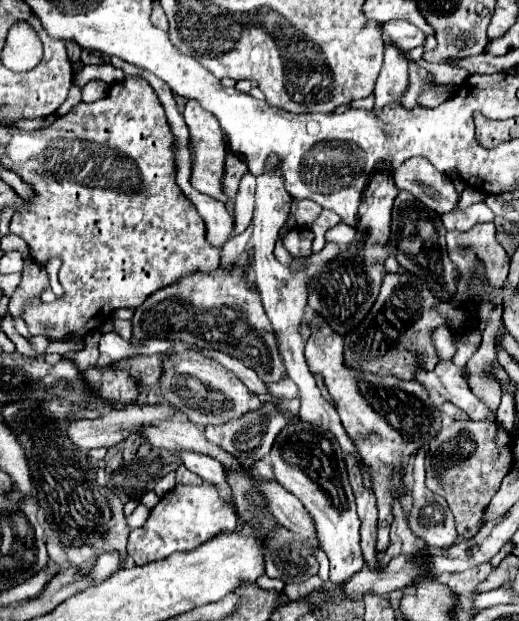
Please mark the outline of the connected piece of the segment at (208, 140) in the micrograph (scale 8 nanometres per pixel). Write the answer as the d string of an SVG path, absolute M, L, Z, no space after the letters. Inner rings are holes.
M194 100L186 102L186 108L182 112L184 122L190 132L190 150L192 150L192 174L190 174L190 184L212 198L226 200L222 194L222 176L224 176L224 158L226 158L226 144L224 144L224 132L210 112L204 112Z

